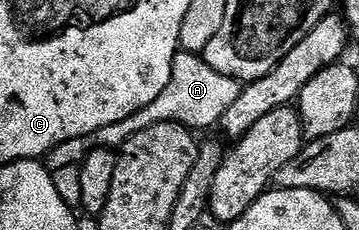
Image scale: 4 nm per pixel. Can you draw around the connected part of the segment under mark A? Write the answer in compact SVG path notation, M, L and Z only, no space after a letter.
M179 51L174 56L172 63L172 79L148 107L144 107L140 112L132 114L128 119L120 123L112 123L112 127L104 127L96 131L92 137L81 137L80 139L68 139L68 143L60 143L53 151L46 154L44 164L51 173L60 171L60 167L81 166L86 154L99 147L121 150L122 144L132 135L144 131L144 127L152 127L156 123L176 123L185 125L191 131L198 129L210 129L221 122L224 111L236 103L242 91L243 82L228 75L220 75L212 67L208 67L205 56L197 53L183 53Z

